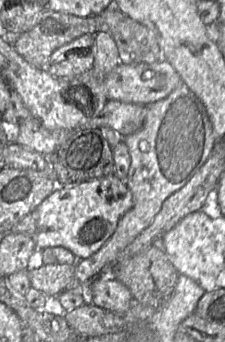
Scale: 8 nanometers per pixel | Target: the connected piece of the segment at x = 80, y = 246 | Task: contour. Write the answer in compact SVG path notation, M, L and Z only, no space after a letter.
M114 174L72 186L57 186L31 213L36 221L36 231L31 236L40 249L61 246L73 252L78 260L85 259L106 243L114 233L119 220L132 207L132 204L133 195L126 180L119 179Z

